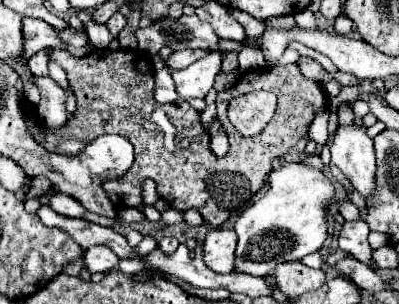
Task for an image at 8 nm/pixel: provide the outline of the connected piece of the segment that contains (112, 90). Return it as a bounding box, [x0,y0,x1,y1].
[23,50,327,226]

